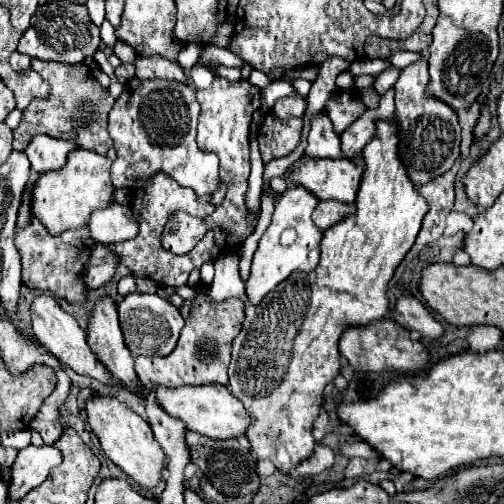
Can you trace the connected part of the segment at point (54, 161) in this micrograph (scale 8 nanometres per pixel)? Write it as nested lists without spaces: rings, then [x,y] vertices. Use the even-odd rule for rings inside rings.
[[[36,135],[26,147],[26,155],[32,163],[32,169],[38,173],[46,173],[52,169],[60,169],[66,165],[66,157],[78,149],[78,143],[68,139],[52,139],[48,135]]]

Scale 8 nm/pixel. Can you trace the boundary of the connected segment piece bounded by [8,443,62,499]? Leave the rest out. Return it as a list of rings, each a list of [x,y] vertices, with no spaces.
[[[40,445],[40,447],[26,447],[18,453],[14,465],[12,465],[12,483],[10,483],[10,497],[22,499],[28,491],[38,487],[50,473],[52,467],[62,463],[60,449],[52,445]]]

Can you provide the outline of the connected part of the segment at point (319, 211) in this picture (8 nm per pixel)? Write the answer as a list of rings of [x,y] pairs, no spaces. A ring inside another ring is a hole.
[[[320,201],[312,219],[314,219],[316,227],[326,231],[328,227],[332,227],[332,225],[344,221],[346,217],[350,217],[352,213],[356,213],[356,205],[336,203],[336,201]]]

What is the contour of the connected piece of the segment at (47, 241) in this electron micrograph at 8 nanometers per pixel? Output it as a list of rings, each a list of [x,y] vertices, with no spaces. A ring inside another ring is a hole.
[[[36,219],[32,227],[16,233],[16,249],[22,257],[22,283],[30,289],[50,291],[72,305],[84,305],[88,287],[84,283],[84,267],[90,259],[90,247],[94,245],[88,227],[80,231],[66,231],[64,235],[50,235],[48,229]]]

